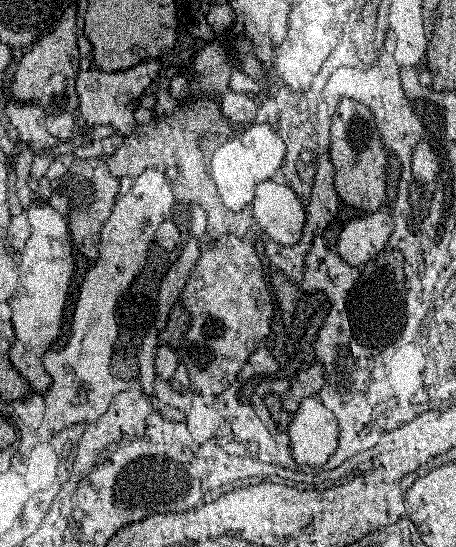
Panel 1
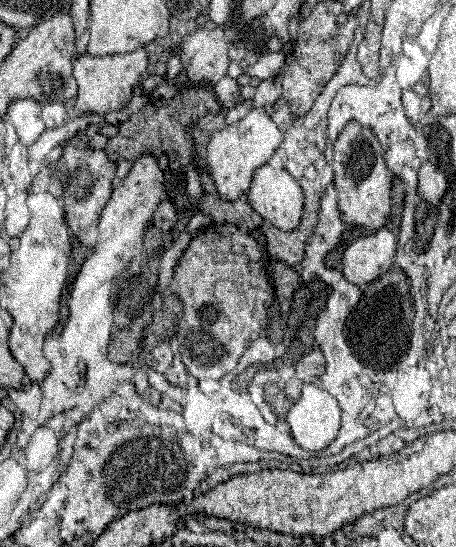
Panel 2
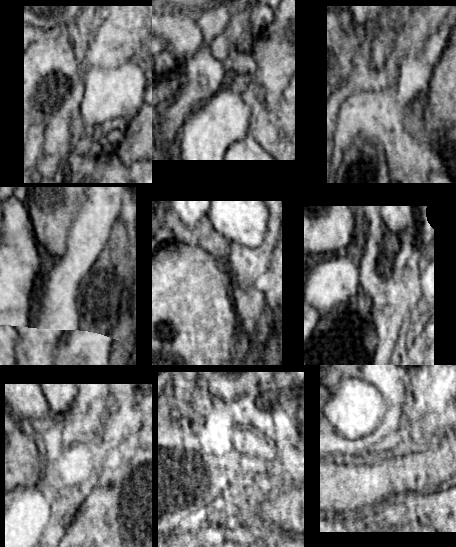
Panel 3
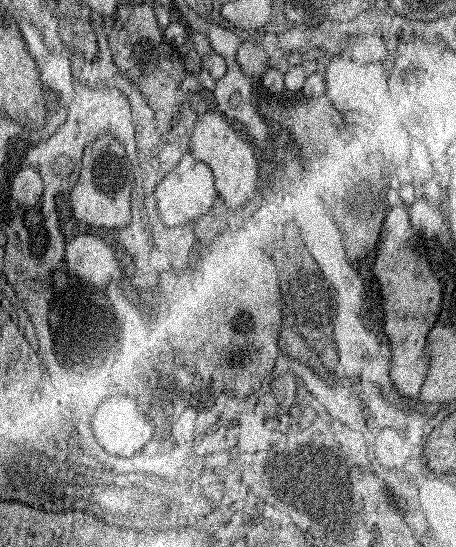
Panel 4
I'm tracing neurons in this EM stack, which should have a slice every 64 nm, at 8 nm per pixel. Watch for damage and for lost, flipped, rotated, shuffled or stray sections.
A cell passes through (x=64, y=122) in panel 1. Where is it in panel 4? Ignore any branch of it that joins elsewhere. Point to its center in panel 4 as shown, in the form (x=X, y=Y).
(x=395, y=142)

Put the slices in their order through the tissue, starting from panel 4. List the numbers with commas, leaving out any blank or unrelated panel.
4, 3, 2, 1

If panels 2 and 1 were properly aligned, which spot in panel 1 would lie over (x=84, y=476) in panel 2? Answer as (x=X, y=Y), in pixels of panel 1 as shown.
(x=88, y=493)

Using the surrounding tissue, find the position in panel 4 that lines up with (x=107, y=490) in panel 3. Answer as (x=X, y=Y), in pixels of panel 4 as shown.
(x=361, y=474)

